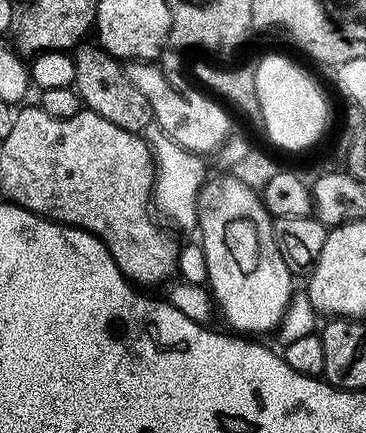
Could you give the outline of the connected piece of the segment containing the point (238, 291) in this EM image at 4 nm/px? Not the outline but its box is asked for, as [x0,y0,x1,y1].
[196,174,294,334]

